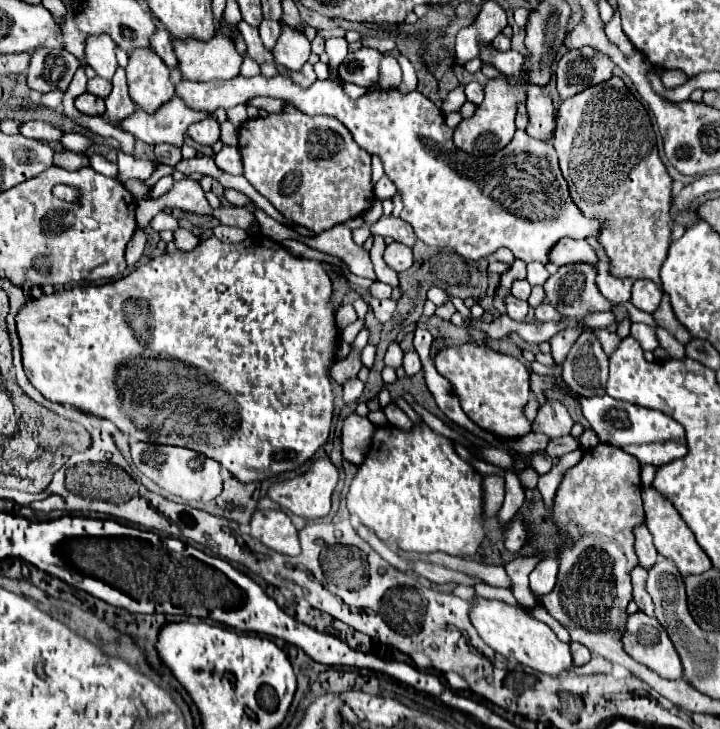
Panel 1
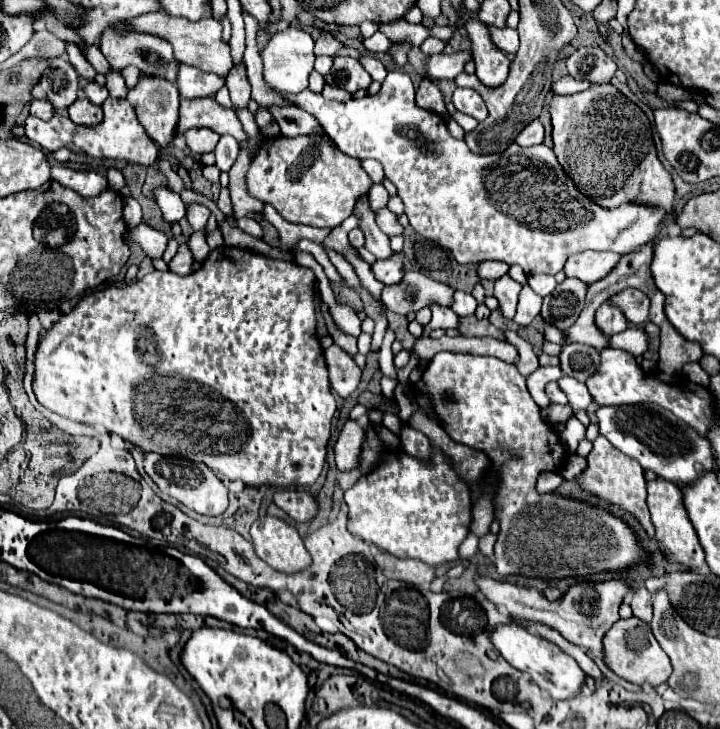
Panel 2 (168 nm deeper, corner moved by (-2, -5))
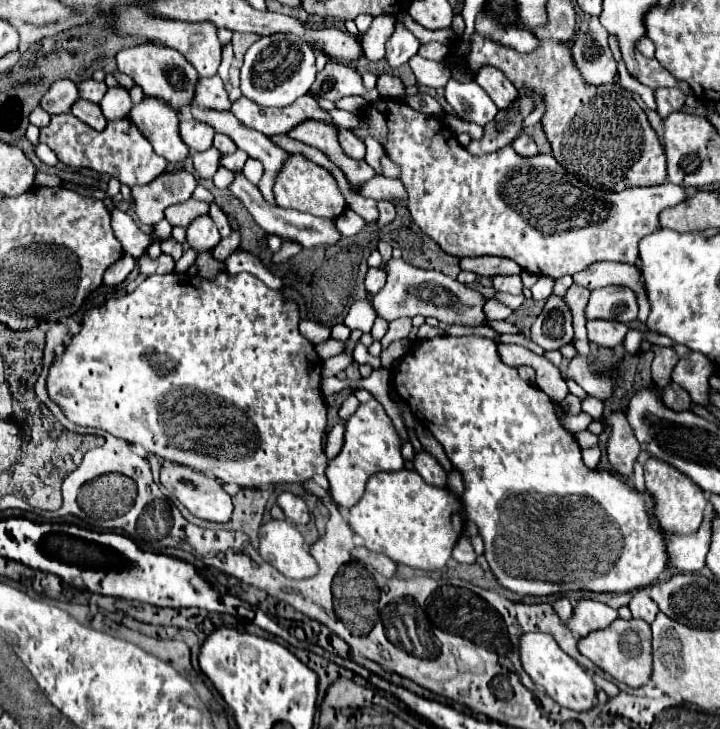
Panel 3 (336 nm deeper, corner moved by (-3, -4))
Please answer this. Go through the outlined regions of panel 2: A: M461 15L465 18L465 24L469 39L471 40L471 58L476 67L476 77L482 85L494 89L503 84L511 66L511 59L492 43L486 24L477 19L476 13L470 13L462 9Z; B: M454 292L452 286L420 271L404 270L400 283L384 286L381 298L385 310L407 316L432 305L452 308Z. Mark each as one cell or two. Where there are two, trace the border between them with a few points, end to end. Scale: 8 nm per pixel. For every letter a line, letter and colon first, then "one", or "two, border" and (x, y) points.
A: one
B: one

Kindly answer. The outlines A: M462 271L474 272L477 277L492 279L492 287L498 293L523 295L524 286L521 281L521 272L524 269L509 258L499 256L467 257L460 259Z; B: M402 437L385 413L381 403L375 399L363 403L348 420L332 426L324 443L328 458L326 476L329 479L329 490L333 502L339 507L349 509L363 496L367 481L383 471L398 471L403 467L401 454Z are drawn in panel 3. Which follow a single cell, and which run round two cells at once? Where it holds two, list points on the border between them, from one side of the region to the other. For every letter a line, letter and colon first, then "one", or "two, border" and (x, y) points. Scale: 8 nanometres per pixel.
A: two, border (519, 275), (500, 274), (494, 275), (491, 278)
B: two, border (344, 422), (342, 448), (328, 461)

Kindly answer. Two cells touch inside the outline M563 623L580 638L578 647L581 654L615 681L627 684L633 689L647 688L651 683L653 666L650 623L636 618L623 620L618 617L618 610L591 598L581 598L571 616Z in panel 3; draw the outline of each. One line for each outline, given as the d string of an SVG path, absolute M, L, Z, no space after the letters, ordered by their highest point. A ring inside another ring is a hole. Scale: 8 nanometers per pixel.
M581 598L571 616L563 623L581 639L590 632L607 628L617 618L618 610L615 608L611 608L603 602L597 602L595 599Z
M617 618L607 628L590 632L579 639L579 651L594 662L603 672L612 676L615 681L627 684L631 688L647 688L651 683L652 666L652 631L650 623L631 618Z

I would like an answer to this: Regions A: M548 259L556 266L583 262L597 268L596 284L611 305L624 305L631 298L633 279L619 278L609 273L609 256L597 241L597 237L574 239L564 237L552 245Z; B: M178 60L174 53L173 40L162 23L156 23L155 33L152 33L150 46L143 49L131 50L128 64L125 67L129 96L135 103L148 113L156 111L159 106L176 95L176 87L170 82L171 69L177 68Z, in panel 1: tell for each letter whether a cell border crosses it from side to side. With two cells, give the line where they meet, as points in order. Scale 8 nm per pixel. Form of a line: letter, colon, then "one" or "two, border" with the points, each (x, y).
A: two, border (585, 239), (598, 257), (598, 261), (594, 264)
B: two, border (151, 46), (151, 49), (170, 69)

